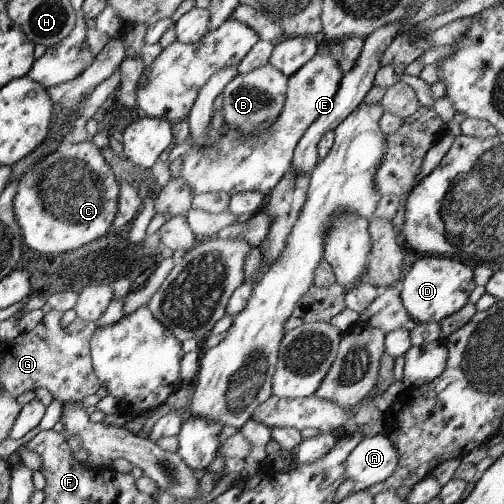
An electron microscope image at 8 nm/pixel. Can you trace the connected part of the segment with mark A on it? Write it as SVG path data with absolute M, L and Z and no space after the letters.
M386 432L373 437L365 437L348 453L344 461L345 479L351 480L358 488L380 484L390 478L398 464L395 448L386 438Z

